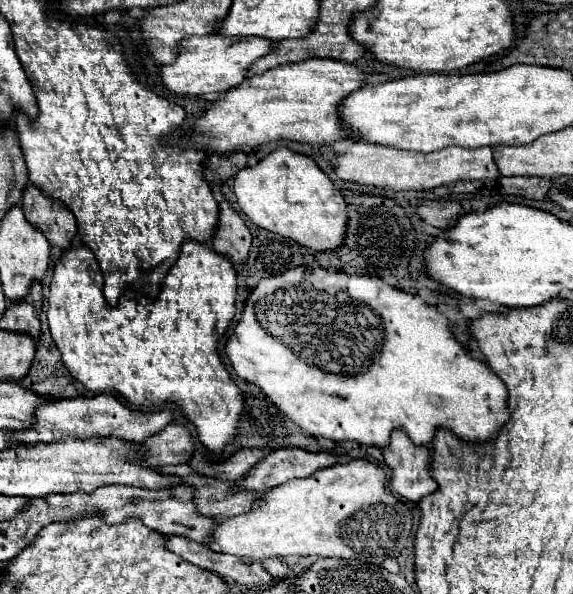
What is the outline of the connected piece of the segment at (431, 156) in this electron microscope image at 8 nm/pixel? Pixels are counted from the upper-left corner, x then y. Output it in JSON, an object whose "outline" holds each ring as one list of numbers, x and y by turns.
{"outline":[[351,143,351,147,345,153,339,153,333,169,339,179,347,183,359,183,359,185,373,185,379,189,391,189,391,191,427,191,435,189,439,185,455,183,461,179,495,179,497,165,493,161,493,153,487,147,479,149,463,149,463,147,447,147,435,153,411,153,401,149,391,149,383,145,367,145,367,143]]}

